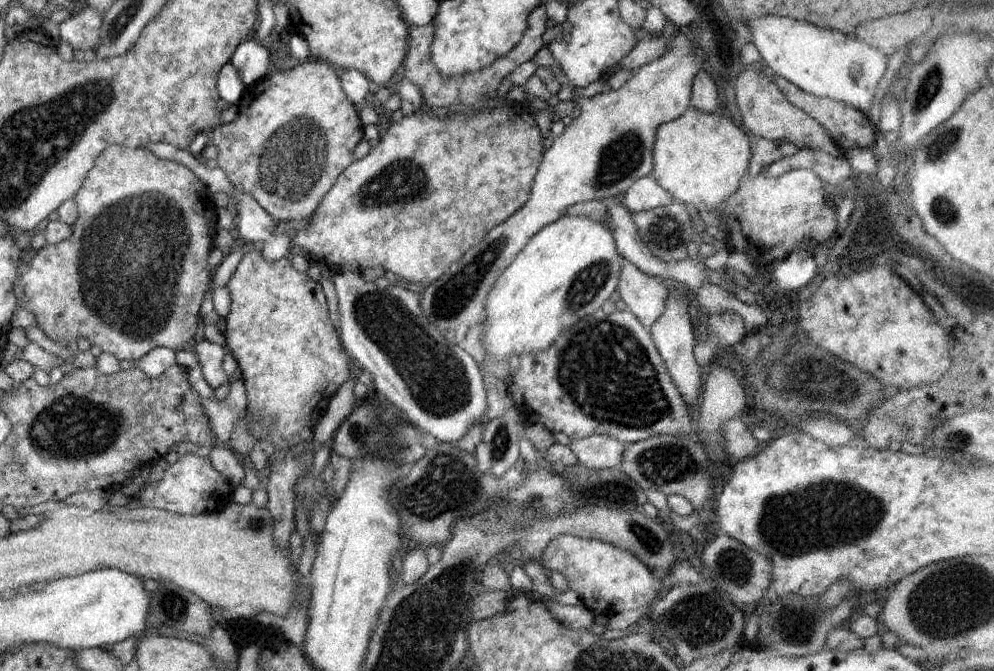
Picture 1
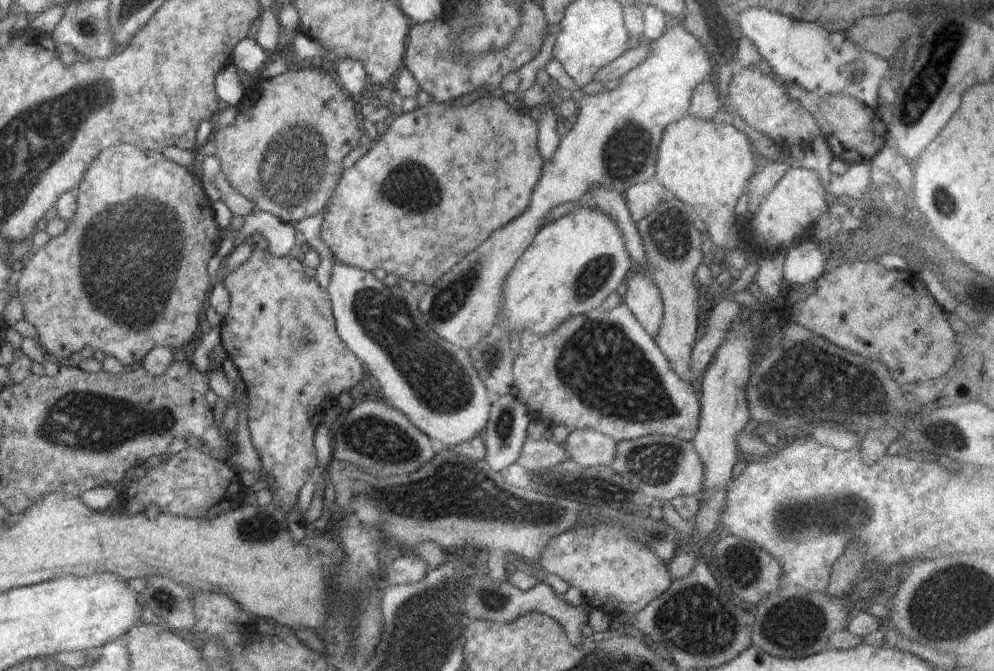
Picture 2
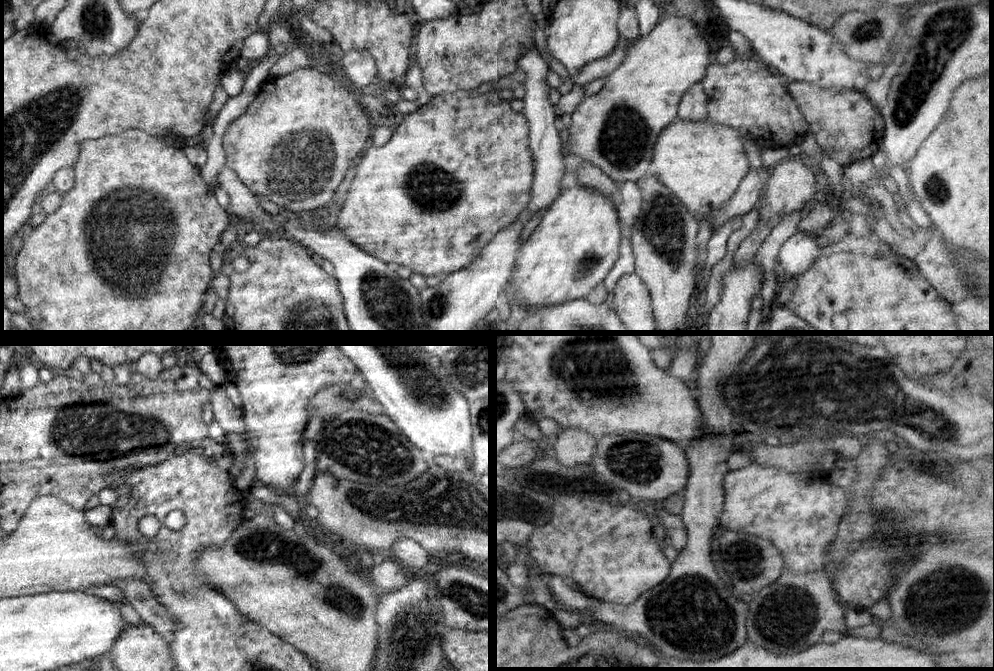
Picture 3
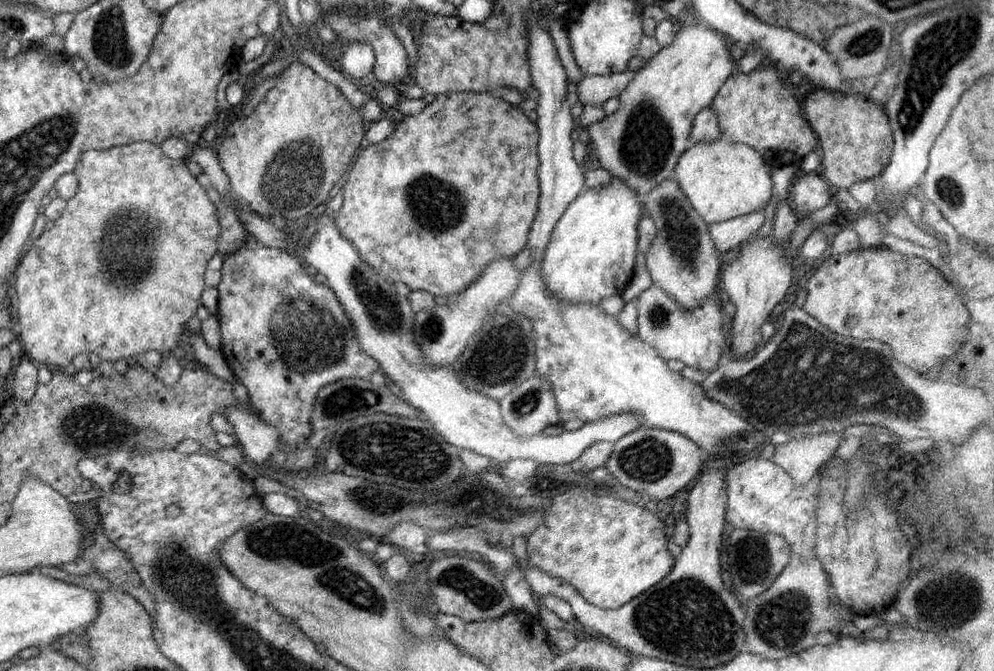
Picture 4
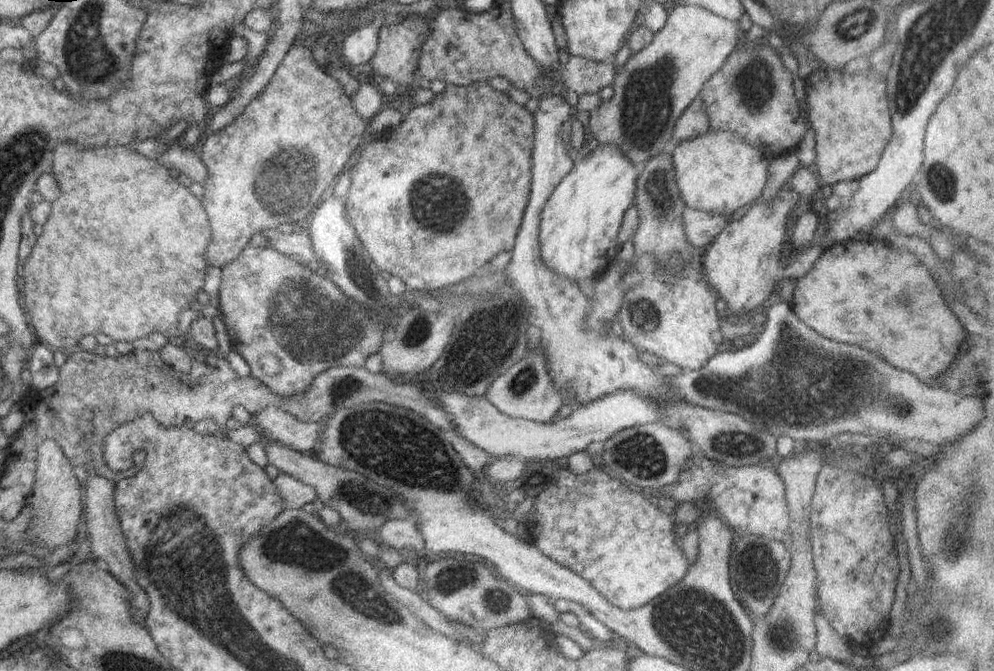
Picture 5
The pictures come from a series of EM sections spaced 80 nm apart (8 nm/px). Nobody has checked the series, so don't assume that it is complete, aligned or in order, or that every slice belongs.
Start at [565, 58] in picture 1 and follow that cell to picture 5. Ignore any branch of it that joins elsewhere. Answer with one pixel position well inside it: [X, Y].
[597, 7]

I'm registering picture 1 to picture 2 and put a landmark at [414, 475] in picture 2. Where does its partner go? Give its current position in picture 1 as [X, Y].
[414, 475]

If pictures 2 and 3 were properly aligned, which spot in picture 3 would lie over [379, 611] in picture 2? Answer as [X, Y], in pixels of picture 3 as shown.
[365, 617]

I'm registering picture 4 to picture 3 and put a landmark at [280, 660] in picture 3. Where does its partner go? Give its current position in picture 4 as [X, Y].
[278, 641]

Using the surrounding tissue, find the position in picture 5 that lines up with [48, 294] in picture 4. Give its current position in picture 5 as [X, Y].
[52, 293]

